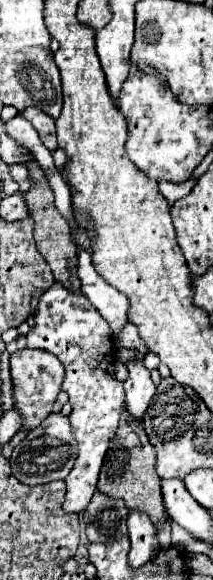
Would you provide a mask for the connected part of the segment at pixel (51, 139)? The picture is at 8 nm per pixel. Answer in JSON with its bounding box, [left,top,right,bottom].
[21,106,57,152]

